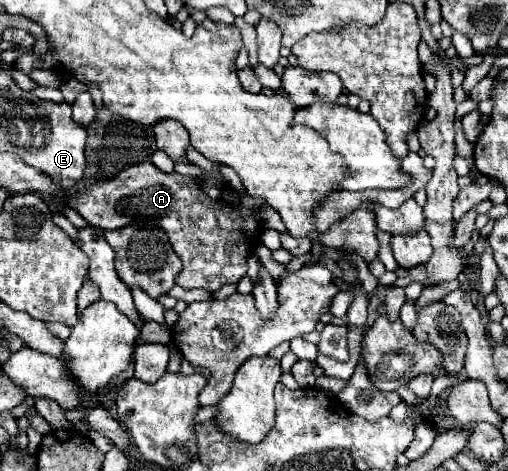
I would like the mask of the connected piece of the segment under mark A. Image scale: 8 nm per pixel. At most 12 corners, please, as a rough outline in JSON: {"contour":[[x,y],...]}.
{"contour":[[153,162],[71,194],[91,226],[149,218],[183,260],[177,284],[247,274],[265,200],[219,170]]}

